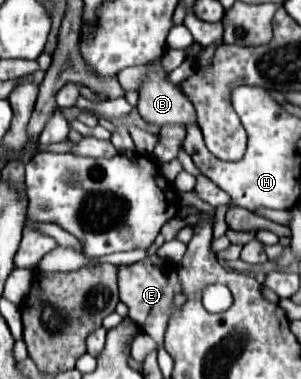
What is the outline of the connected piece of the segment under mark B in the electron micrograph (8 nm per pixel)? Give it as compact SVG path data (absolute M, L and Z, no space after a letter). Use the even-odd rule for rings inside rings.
M159 61L149 63L149 77L139 91L139 115L157 127L183 125L187 129L187 125L197 123L195 109L179 87L167 83L165 77Z

